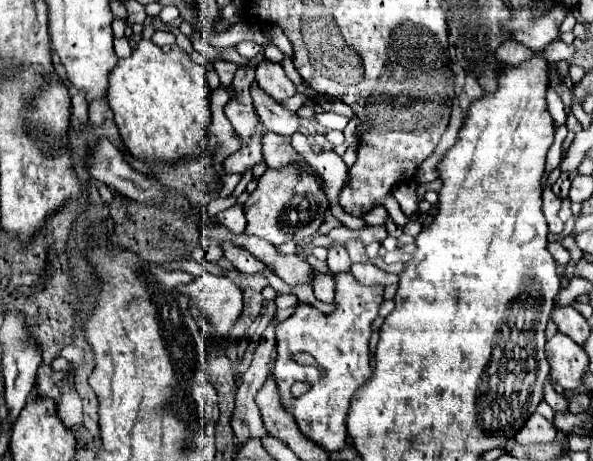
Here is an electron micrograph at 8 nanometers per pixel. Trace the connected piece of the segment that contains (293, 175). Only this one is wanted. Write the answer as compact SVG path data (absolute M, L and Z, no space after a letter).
M286 166L284 170L268 168L258 180L258 188L244 204L244 216L248 222L244 232L268 240L274 246L296 238L296 234L298 242L302 242L318 232L326 208L328 202L324 192L320 190L320 180L316 180L316 176L302 172L298 166Z

